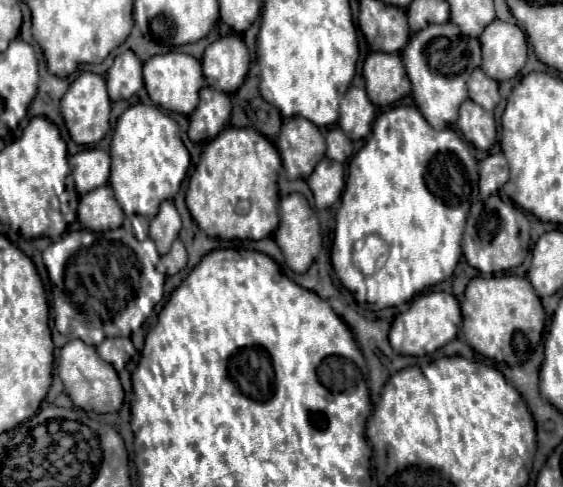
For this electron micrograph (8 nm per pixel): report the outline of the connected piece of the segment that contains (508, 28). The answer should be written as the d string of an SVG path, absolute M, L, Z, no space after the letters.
M493 20L479 36L483 50L481 70L497 80L511 80L527 62L527 38L519 26Z

